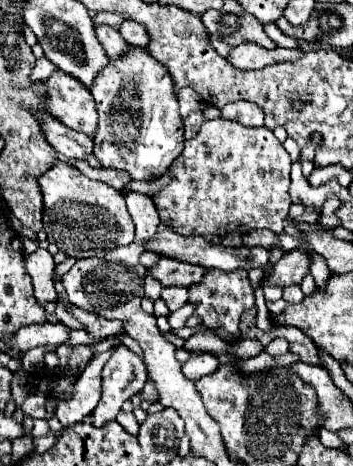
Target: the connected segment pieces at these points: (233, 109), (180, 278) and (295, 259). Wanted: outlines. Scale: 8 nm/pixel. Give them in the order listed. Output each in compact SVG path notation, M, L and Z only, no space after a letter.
M235 101L235 103L227 103L221 109L221 115L225 119L233 119L245 127L261 127L263 125L263 111L259 109L259 105L249 103L249 101Z
M161 257L155 267L151 267L151 275L165 287L191 287L197 285L203 275L207 273L205 267L175 261L169 257Z
M305 249L289 251L275 265L275 271L265 277L265 283L279 287L301 285L303 277L309 273L309 265L311 265L311 255Z

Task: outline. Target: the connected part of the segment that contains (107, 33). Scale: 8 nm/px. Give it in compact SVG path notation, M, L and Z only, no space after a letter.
M95 23L95 35L101 43L101 47L105 49L109 59L119 57L119 53L123 53L123 49L127 49L127 43L121 39L117 29L111 29L109 25L97 25Z

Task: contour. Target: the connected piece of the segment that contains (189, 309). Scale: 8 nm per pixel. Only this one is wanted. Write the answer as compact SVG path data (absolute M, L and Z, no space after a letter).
M185 303L181 309L177 309L177 311L169 313L169 315L167 315L167 319L169 319L171 329L175 331L175 329L185 327L185 323L187 323L187 319L193 315L193 311L195 311L195 305L193 305L193 303Z

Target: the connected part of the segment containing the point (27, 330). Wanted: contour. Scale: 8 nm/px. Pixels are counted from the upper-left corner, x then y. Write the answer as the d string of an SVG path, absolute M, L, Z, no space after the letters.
M43 323L43 325L27 325L19 329L13 337L7 337L5 343L17 351L29 351L41 345L63 345L69 343L69 327L63 323Z

